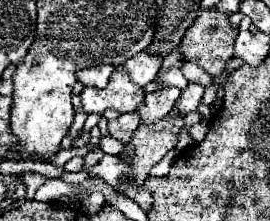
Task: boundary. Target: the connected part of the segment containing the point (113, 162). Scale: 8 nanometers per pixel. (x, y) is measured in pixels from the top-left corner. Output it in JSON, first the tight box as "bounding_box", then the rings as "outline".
{"bounding_box":[90,155,128,185],"outline":[[[104,155],[98,165],[90,169],[92,177],[104,177],[108,185],[116,185],[120,177],[128,177],[128,167],[116,155]]]}

